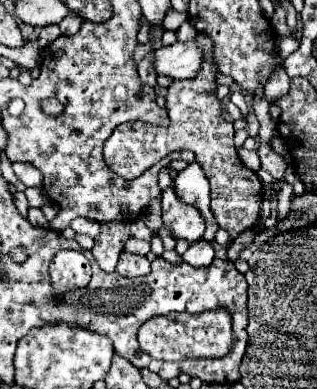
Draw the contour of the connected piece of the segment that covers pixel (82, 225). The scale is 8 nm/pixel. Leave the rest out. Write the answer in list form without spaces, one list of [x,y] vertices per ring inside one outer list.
[[[74,219],[74,223],[70,223],[70,227],[72,227],[76,233],[90,235],[92,239],[96,239],[96,237],[100,235],[100,225],[94,223],[94,221],[88,221],[88,219]]]

